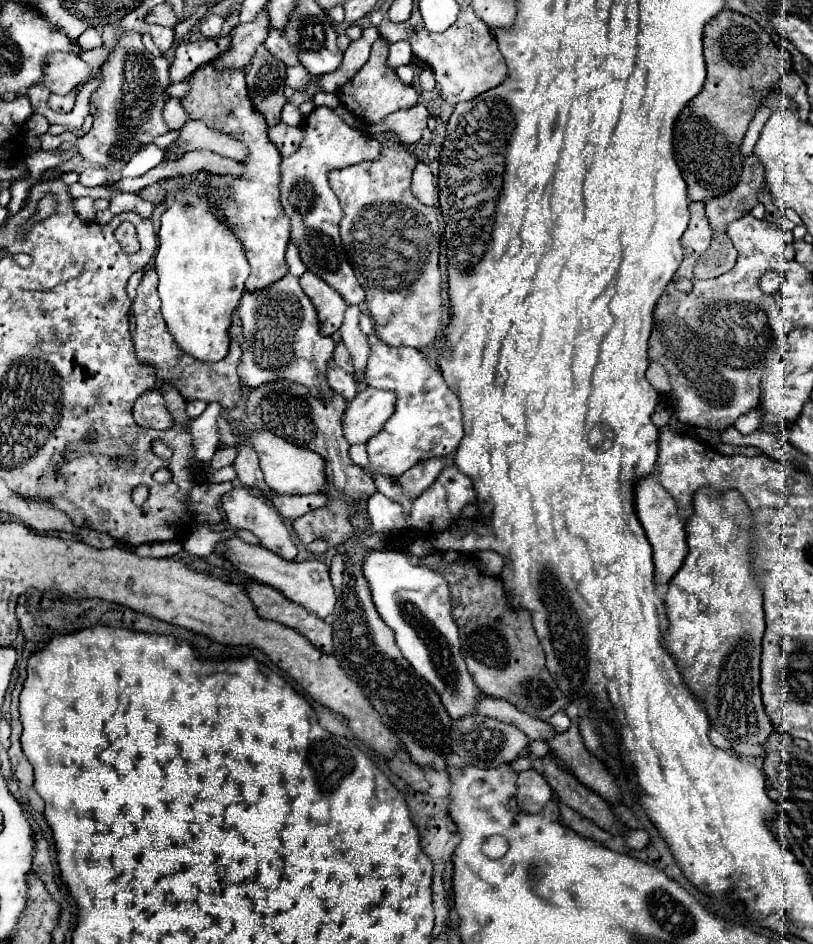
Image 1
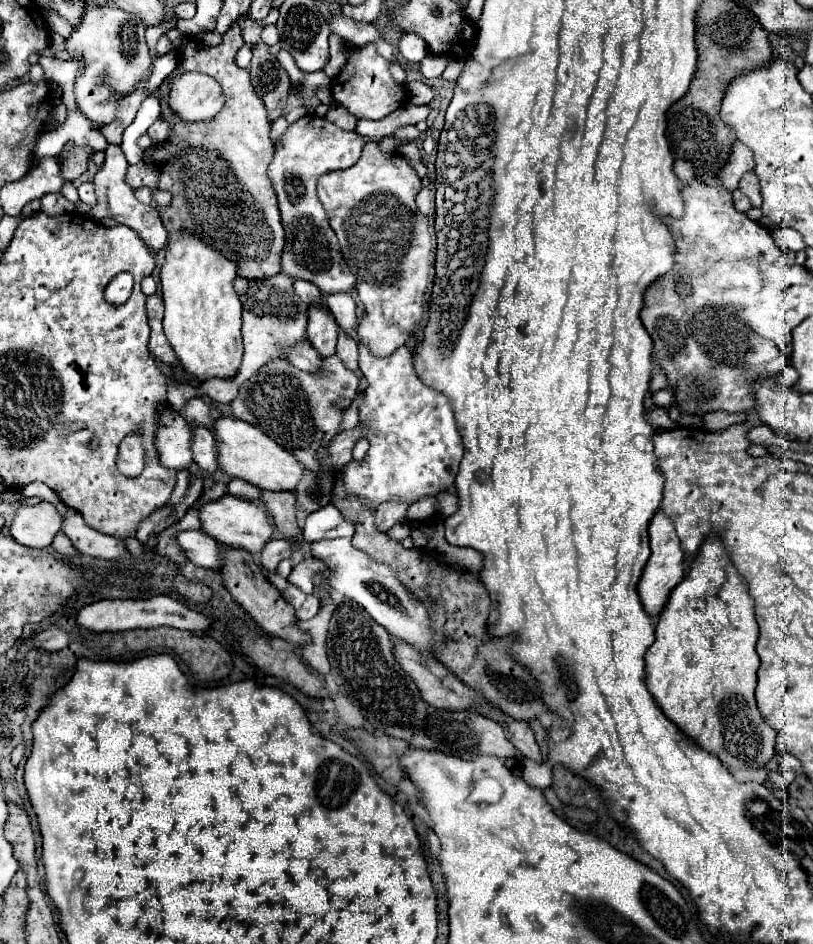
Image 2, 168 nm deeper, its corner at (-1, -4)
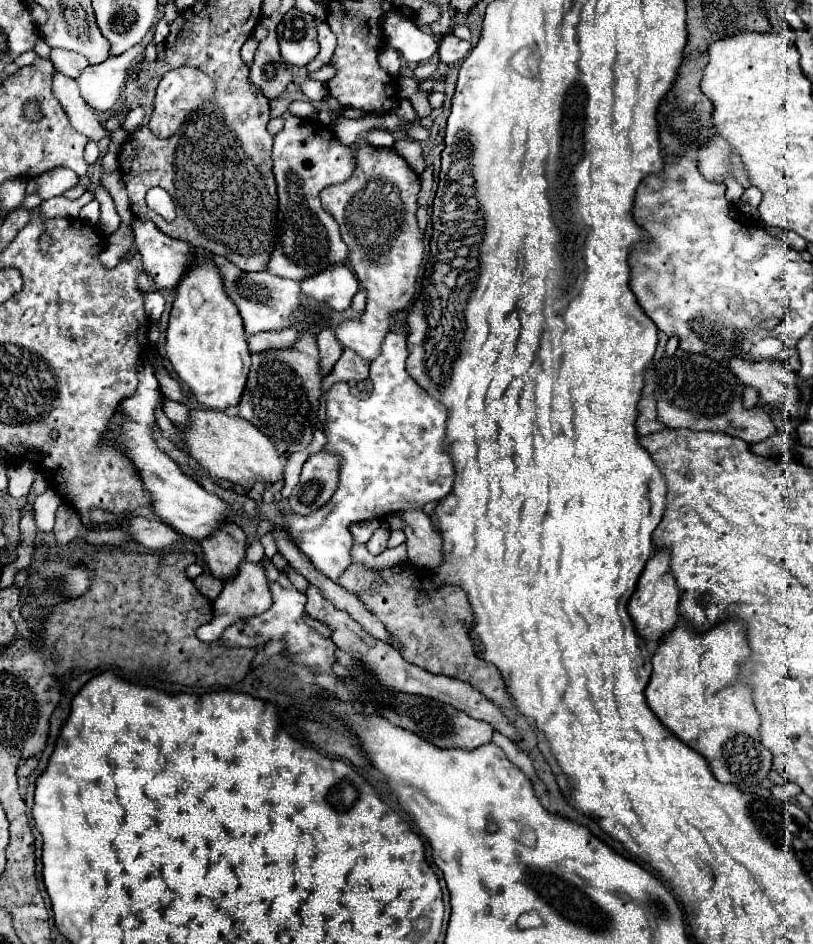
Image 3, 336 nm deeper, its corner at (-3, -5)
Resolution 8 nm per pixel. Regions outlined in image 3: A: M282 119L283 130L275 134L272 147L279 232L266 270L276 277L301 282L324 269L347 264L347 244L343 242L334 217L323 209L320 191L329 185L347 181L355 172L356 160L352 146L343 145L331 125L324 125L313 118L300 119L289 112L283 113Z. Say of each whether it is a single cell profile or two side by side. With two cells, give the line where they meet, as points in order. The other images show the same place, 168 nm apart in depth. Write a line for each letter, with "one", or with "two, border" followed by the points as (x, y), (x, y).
A: one

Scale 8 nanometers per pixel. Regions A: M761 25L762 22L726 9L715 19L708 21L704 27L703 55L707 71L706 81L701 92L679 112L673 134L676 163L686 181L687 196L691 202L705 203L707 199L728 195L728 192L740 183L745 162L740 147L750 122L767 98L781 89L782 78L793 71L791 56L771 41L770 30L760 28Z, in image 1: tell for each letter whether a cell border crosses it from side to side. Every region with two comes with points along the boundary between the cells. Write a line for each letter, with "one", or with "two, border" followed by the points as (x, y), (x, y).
A: one

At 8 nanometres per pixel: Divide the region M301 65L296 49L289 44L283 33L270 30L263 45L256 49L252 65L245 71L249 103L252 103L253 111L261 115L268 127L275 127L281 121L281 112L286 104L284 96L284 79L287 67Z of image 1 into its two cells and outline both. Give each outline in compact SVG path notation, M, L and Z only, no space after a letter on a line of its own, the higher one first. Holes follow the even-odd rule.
M270 30L263 45L273 56L282 60L285 66L294 67L301 65L296 49L289 44L283 33Z
M261 45L256 49L252 65L245 71L249 103L252 103L253 111L257 115L261 115L268 127L275 127L281 121L281 112L287 101L284 96L286 70L287 66L284 65L284 62L273 56L264 45Z

